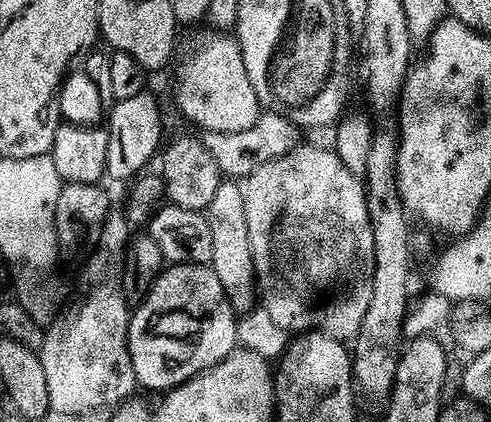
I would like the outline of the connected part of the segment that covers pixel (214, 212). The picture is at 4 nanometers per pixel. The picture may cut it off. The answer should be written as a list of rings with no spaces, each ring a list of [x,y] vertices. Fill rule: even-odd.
[[[221,180],[217,184],[217,192],[213,192],[213,200],[209,200],[205,213],[209,232],[213,232],[213,256],[209,265],[213,272],[217,272],[217,280],[221,280],[221,288],[225,288],[229,304],[235,309],[236,315],[256,309],[257,287],[253,254],[249,252],[249,228],[245,225],[243,186],[235,180]]]

